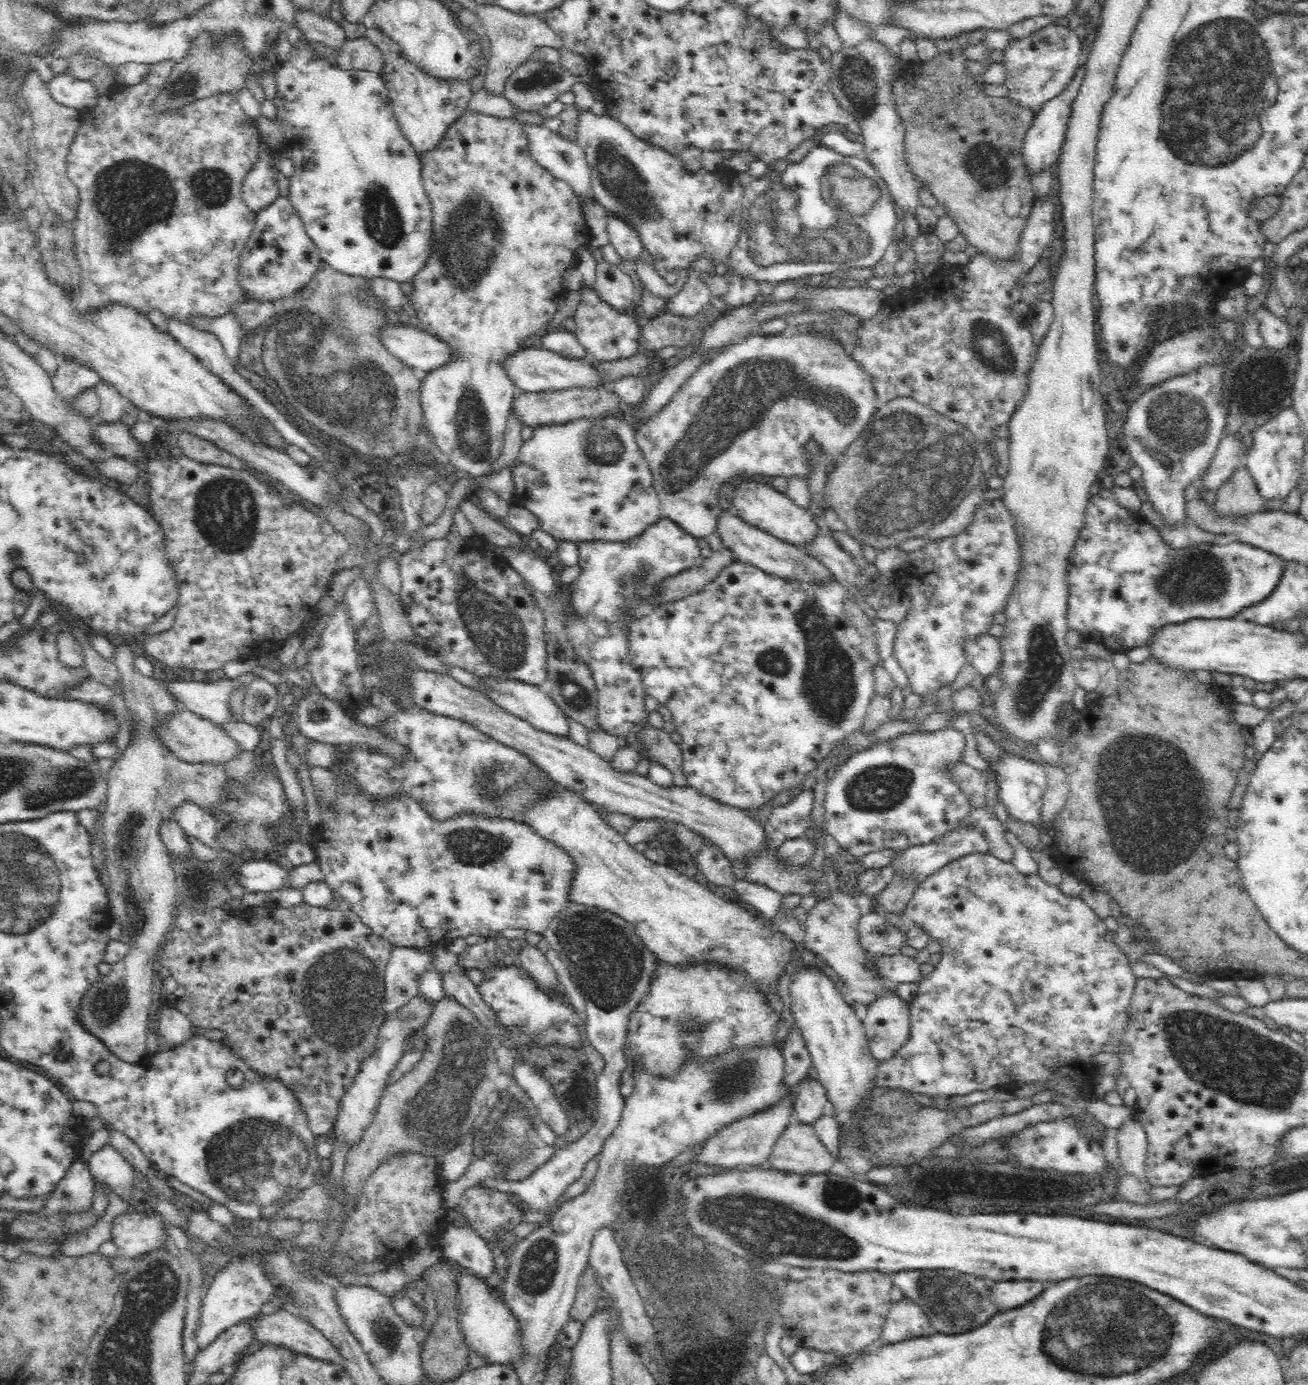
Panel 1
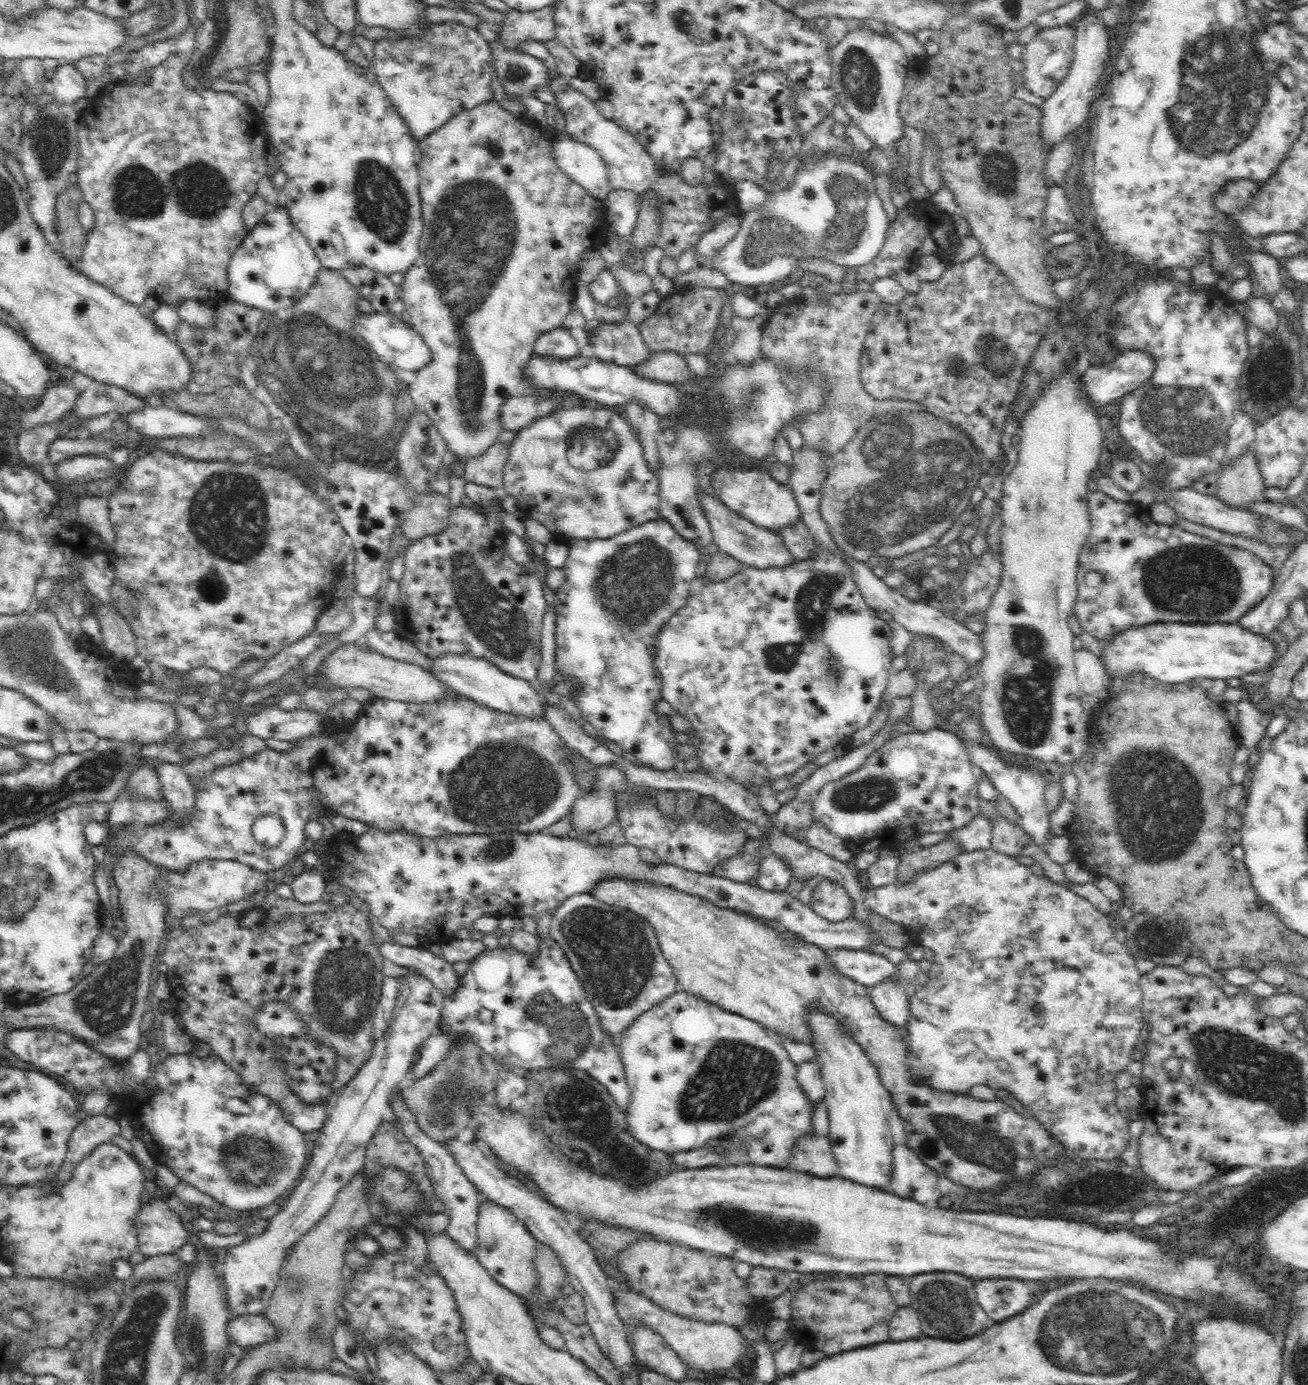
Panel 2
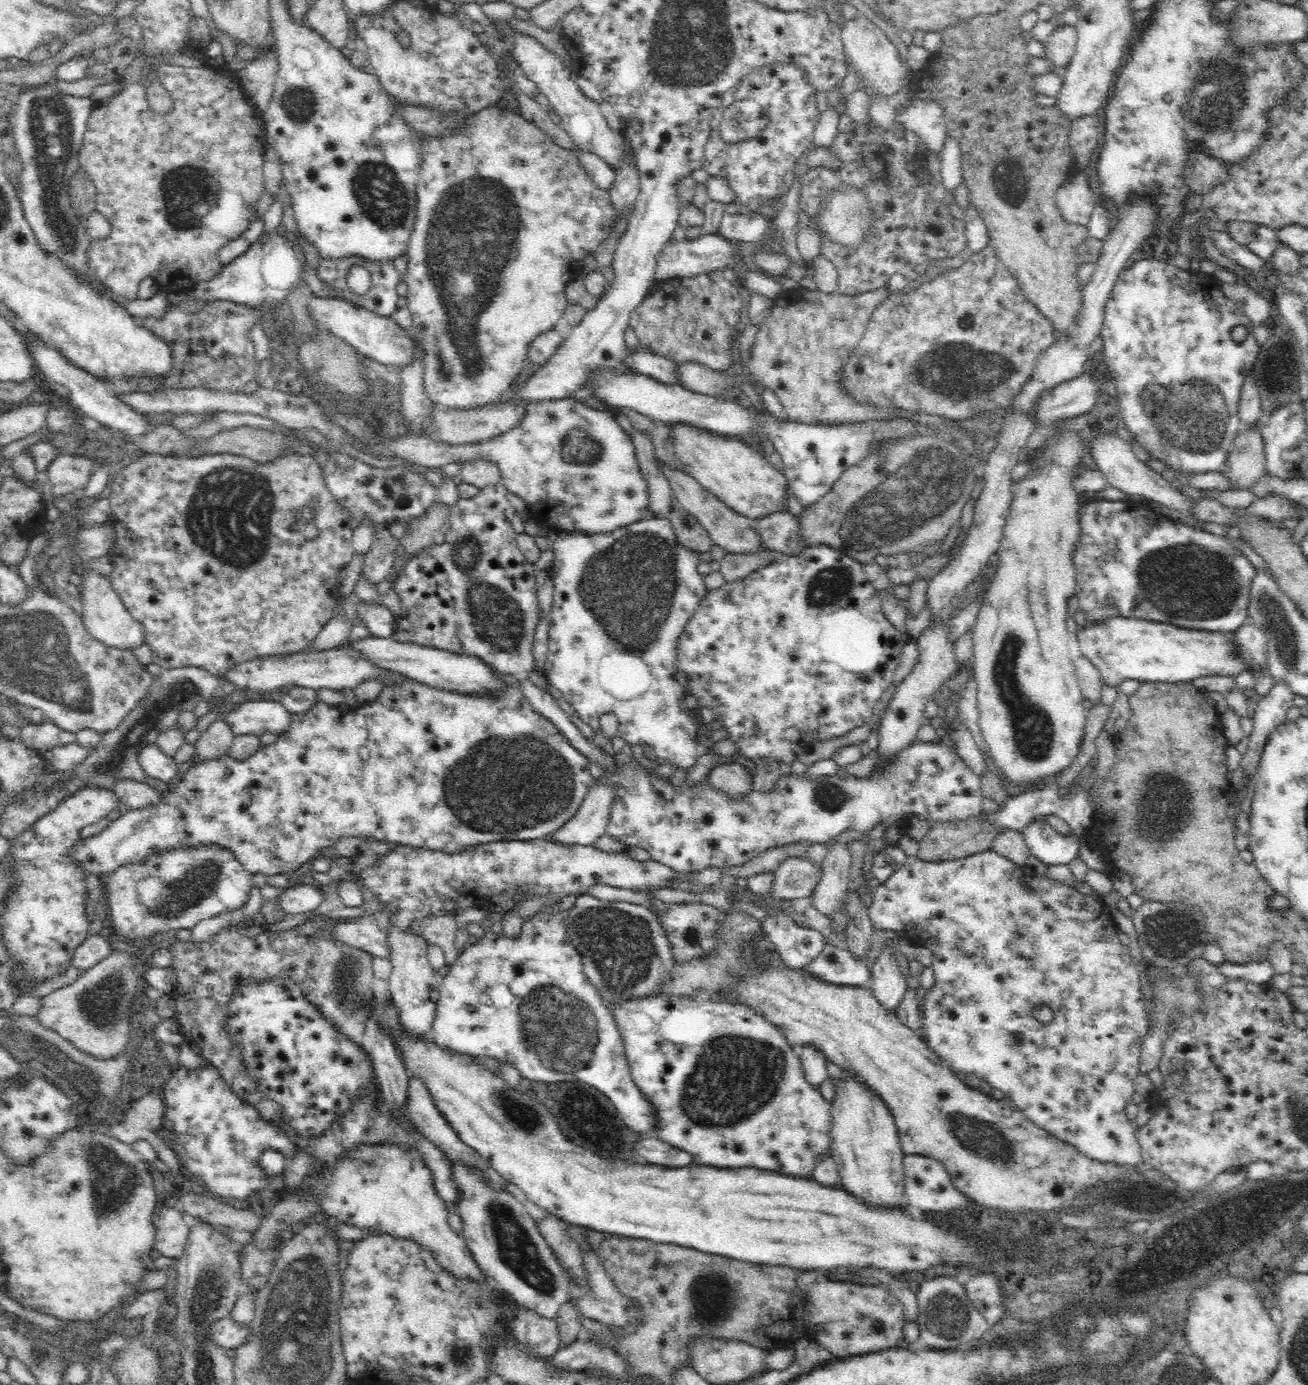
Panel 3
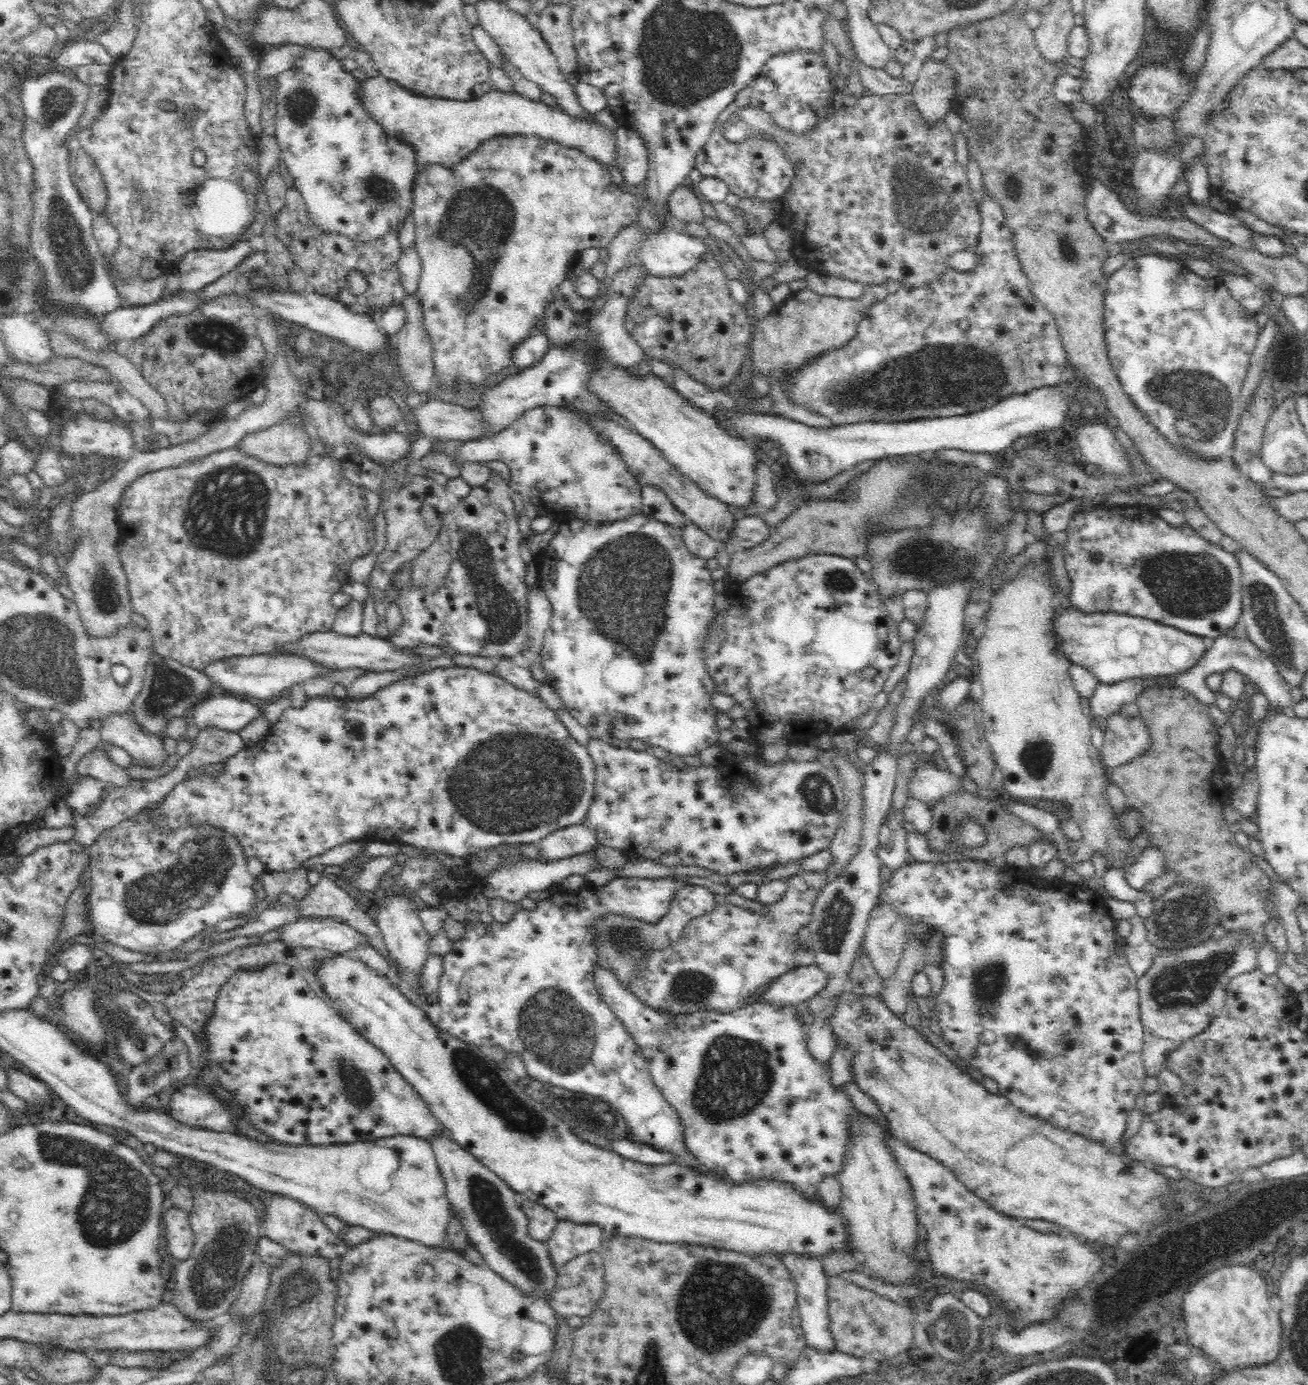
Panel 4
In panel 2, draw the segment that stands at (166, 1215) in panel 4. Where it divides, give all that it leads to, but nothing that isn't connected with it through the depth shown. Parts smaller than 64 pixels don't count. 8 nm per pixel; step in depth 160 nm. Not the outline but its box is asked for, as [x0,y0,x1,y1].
[137,1198,193,1257]

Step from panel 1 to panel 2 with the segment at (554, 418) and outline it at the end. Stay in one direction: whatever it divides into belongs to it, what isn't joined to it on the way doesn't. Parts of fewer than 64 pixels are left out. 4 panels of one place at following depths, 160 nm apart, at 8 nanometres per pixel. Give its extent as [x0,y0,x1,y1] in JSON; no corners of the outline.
[499,395,556,433]

